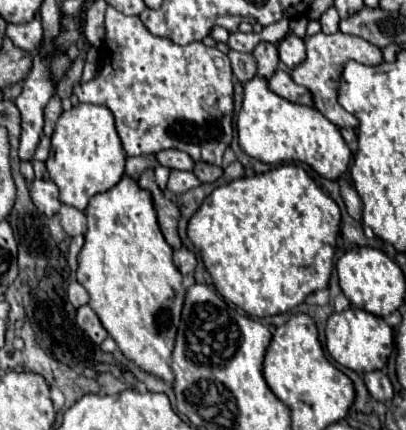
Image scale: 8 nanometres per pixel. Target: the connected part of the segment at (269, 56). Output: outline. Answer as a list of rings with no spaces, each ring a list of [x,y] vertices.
[[[261,41],[255,51],[253,51],[255,59],[257,59],[257,73],[259,77],[265,77],[269,79],[275,69],[279,67],[279,53],[277,53],[277,45],[275,43],[267,43],[267,41]]]

